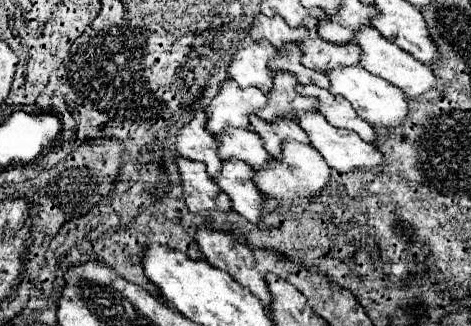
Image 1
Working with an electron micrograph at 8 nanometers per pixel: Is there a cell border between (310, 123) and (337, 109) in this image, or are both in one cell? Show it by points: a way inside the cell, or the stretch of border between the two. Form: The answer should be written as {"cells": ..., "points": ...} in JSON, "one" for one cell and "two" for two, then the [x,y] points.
{"cells":"two","points":[[319,113],[323,114],[323,117],[332,126],[354,131],[360,135],[362,140],[375,145]]}

